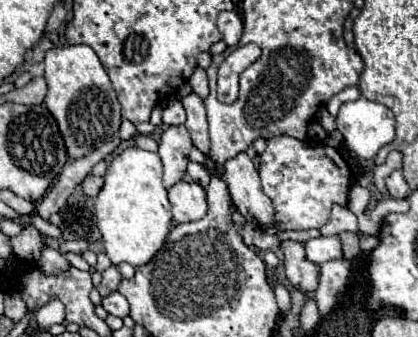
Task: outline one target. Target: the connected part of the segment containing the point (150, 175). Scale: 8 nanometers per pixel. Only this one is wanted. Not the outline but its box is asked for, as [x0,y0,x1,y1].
[94,148,170,266]

